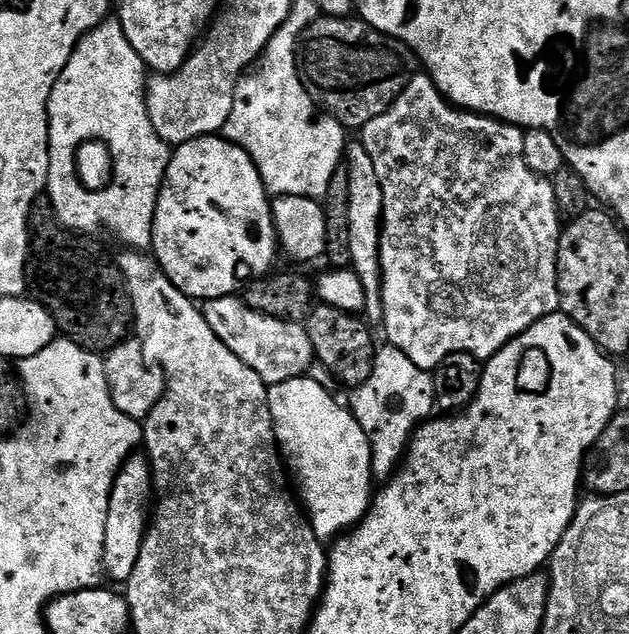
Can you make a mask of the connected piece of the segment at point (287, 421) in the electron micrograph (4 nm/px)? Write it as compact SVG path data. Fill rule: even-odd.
M308 375L272 384L268 388L268 402L272 410L279 453L285 467L292 473L296 488L298 483L296 496L309 519L312 530L323 542L333 541L355 528L369 512L372 497L376 492L374 471L371 469L370 437L360 426L360 422L356 422L354 413L349 407L345 403L337 404L334 397L336 396L333 391L310 380Z

